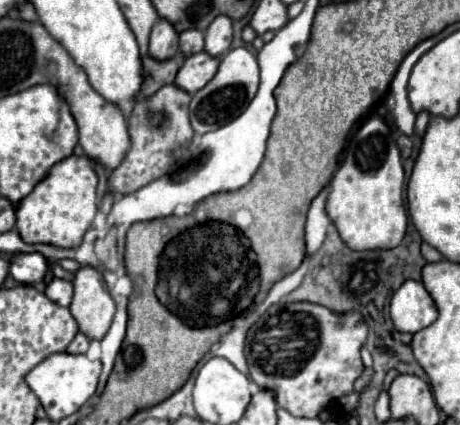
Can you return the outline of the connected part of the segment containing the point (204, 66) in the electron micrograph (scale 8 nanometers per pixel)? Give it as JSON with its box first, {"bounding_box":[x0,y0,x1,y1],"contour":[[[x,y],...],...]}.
{"bounding_box":[175,52,221,94],"contour":[[[199,52],[199,54],[193,54],[185,60],[183,68],[179,70],[177,78],[175,78],[175,84],[183,90],[187,90],[189,94],[201,90],[213,76],[215,76],[215,70],[219,68],[219,62],[221,62],[221,56],[211,56],[207,52]]]}

